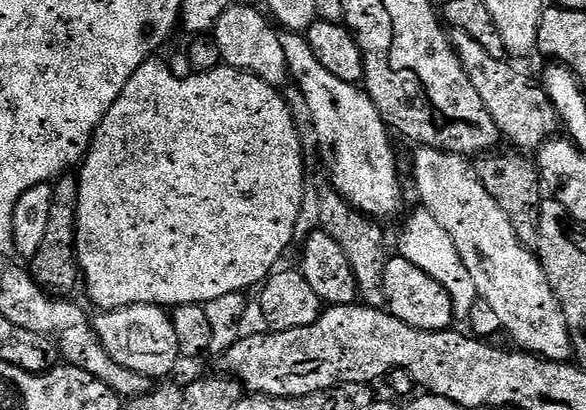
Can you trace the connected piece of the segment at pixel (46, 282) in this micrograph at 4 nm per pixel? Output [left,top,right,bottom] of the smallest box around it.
[29,174,81,298]

